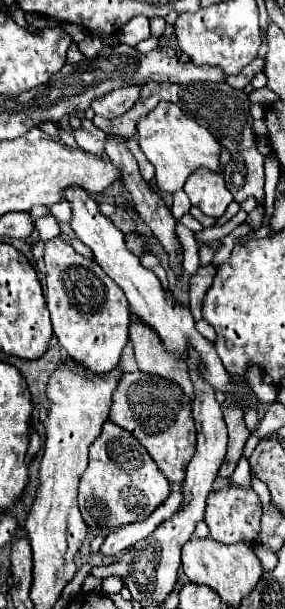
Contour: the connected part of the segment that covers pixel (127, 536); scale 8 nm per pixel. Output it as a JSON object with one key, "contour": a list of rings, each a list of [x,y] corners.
{"contour":[[[173,490],[171,496],[167,498],[167,502],[163,502],[149,518],[145,518],[141,522],[135,522],[135,524],[129,524],[129,526],[123,526],[117,532],[109,534],[105,538],[105,542],[101,544],[99,552],[103,556],[117,556],[121,550],[125,550],[125,548],[133,546],[135,542],[147,538],[161,522],[165,522],[173,512],[177,512],[181,500],[183,500],[181,490]]]}

